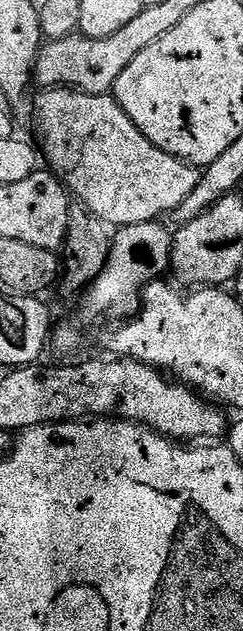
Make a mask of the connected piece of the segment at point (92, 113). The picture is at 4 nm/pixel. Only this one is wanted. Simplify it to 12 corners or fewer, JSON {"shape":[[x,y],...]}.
{"shape":[[45,89],[39,151],[110,228],[176,212],[198,168],[109,95]]}

